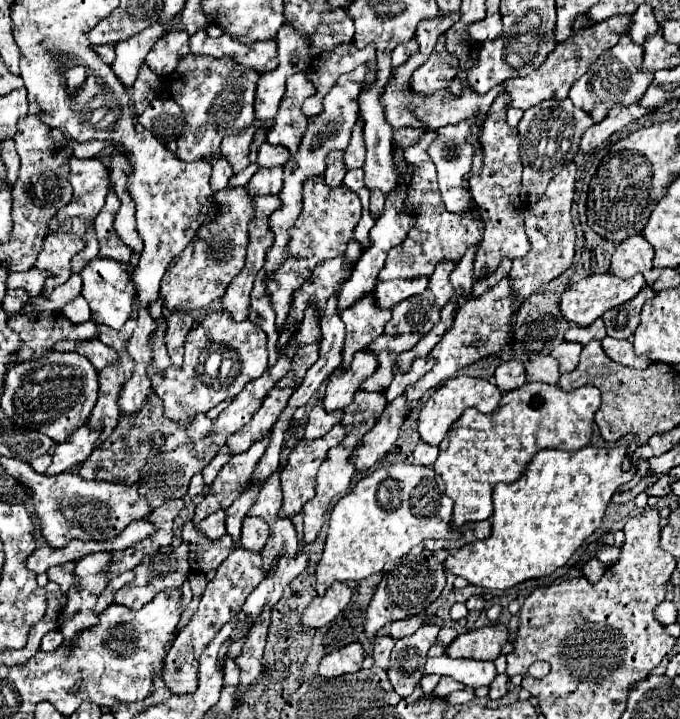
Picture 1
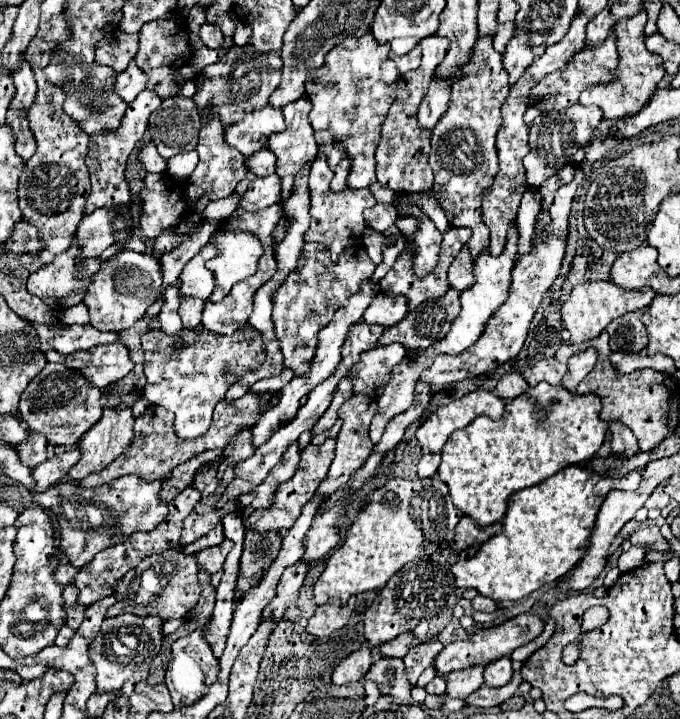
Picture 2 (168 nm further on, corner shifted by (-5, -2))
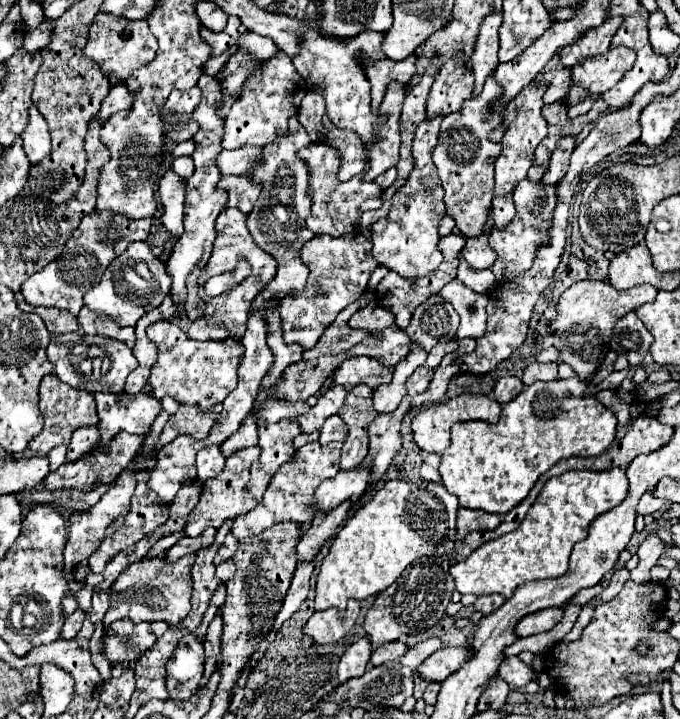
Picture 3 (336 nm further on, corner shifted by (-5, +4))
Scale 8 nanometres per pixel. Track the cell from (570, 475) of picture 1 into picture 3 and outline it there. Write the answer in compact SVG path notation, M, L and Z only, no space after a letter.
M622 468L602 472L572 470L550 478L516 530L482 544L466 560L450 566L456 590L460 594L502 594L504 598L510 598L522 582L560 578L568 570L572 546L588 536L592 520L618 506L626 494L628 478Z

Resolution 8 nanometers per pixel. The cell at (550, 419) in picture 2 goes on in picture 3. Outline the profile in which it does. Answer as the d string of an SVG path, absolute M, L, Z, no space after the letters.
M576 376L568 380L534 382L532 386L526 386L512 402L502 406L498 424L474 420L452 426L452 442L444 450L440 464L442 484L448 492L458 496L462 508L506 514L528 496L540 474L556 462L570 456L596 456L608 450L616 438L616 424L616 416L594 396L586 396L586 384Z

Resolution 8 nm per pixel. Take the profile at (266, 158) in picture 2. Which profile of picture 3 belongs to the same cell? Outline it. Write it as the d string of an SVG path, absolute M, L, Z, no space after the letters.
M242 146L238 150L222 150L218 154L218 168L222 176L244 176L254 170L254 164L260 162L262 148Z

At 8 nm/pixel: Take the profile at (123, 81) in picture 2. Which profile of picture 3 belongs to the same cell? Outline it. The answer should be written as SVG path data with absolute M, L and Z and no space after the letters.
M118 84L118 86L112 86L110 88L110 94L106 96L106 100L102 102L102 108L100 112L96 114L96 120L100 122L106 122L112 114L116 114L118 110L130 110L134 102L134 94L128 92L128 88L124 84Z

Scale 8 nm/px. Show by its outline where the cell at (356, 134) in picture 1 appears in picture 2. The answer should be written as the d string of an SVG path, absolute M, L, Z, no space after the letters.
M372 34L360 38L346 38L326 54L322 68L310 72L310 84L306 94L312 100L308 114L314 130L328 130L336 142L342 142L352 162L348 174L350 188L368 188L376 182L376 160L374 152L380 140L380 126L390 110L396 92L398 68L388 58L390 46L378 44Z

